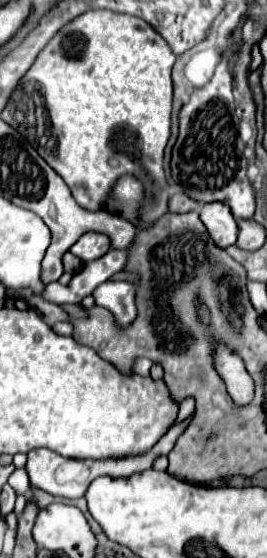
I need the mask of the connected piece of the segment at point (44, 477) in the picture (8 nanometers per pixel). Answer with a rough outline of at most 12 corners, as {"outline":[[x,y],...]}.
{"outline":[[189,420],[173,424],[149,454],[71,460],[49,448],[27,454],[33,488],[81,498],[101,474],[125,476],[167,456]]}

